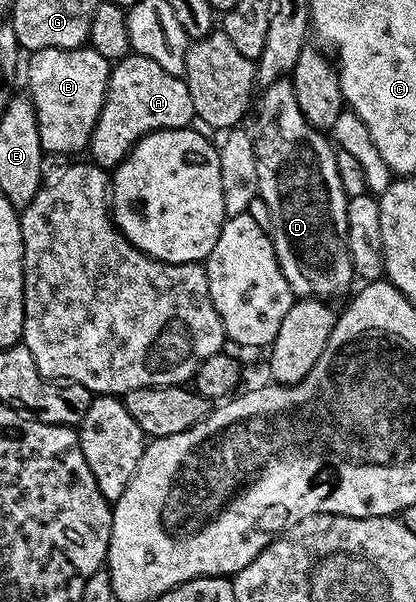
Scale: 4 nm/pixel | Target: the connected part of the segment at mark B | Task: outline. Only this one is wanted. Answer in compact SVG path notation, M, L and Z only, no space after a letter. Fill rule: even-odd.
M88 45L75 49L44 47L29 58L27 94L37 111L39 141L45 152L68 156L71 151L84 152L95 129L95 121L105 104L109 84L110 60Z

